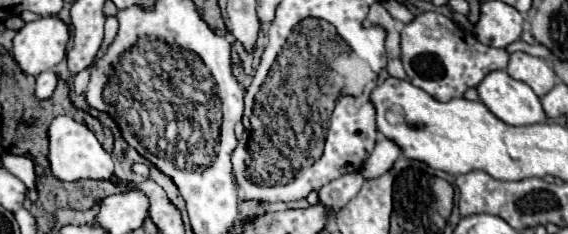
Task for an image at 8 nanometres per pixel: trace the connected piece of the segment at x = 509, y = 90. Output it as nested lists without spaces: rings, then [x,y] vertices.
[[[495,70],[477,86],[481,102],[505,124],[527,126],[545,122],[541,98],[523,82],[511,78],[505,70]]]

